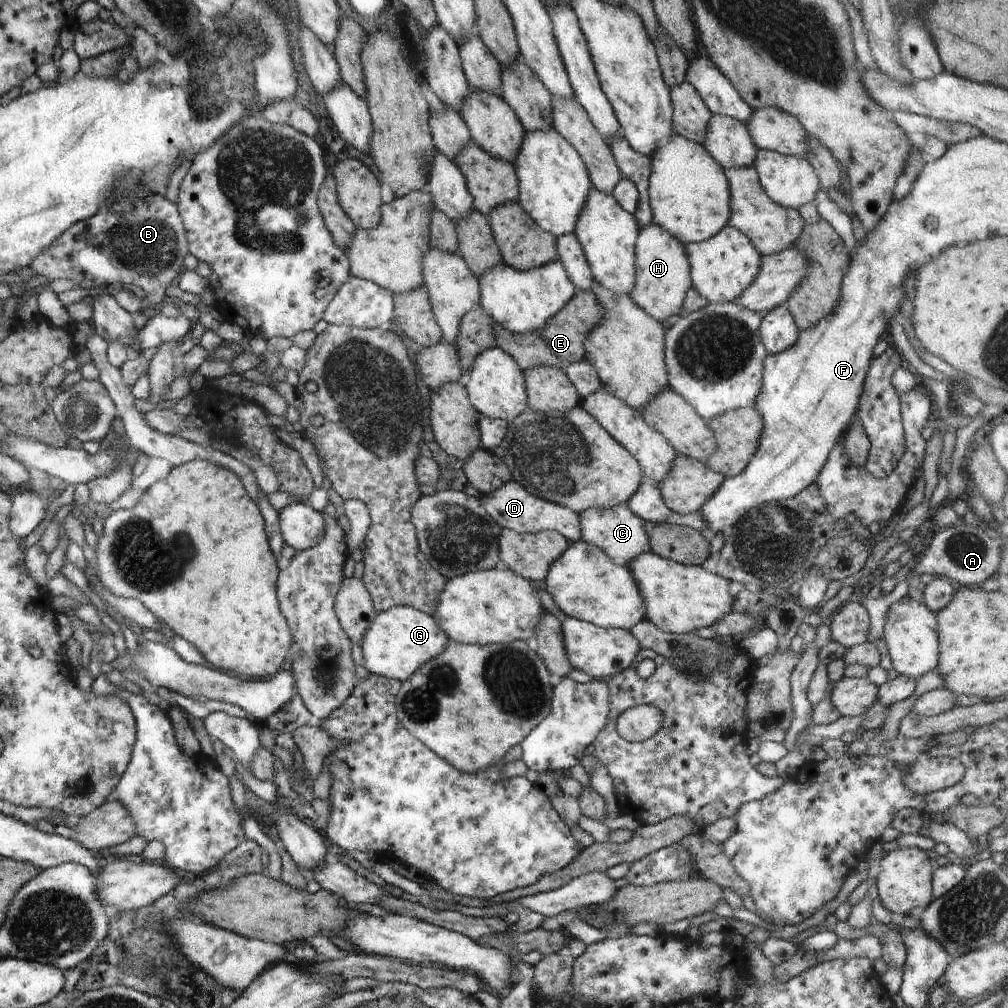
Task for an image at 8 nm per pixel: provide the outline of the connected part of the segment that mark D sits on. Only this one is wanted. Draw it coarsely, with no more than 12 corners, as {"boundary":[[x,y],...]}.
{"boundary":[[512,479],[483,496],[496,524],[580,541],[573,510],[538,498]]}

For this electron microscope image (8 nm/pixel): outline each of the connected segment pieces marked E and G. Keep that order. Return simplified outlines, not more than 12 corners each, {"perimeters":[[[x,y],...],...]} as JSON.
{"perimeters":[[[576,291],[544,328],[512,334],[495,321],[496,347],[521,371],[564,370],[585,358],[603,310]],[[411,606],[376,614],[363,666],[404,682],[448,640]]]}

